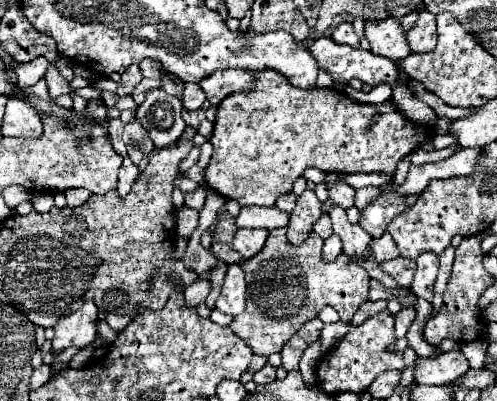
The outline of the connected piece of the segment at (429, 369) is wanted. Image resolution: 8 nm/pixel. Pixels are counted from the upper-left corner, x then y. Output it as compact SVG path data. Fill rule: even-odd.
M452 349L448 353L442 353L440 357L428 357L416 359L414 379L422 385L444 385L460 375L464 375L470 369L468 359L460 349Z

